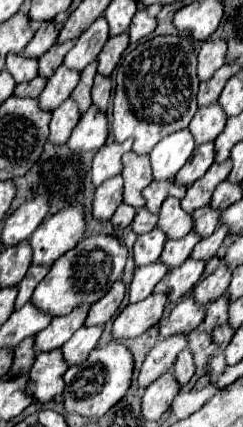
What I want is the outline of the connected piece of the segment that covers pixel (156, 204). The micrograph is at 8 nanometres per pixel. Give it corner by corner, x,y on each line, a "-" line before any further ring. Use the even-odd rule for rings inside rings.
153,181
151,185
147,185
143,189
143,197
145,197
145,209
149,213
159,213
163,201
167,197
185,197
185,187
177,187
173,181

